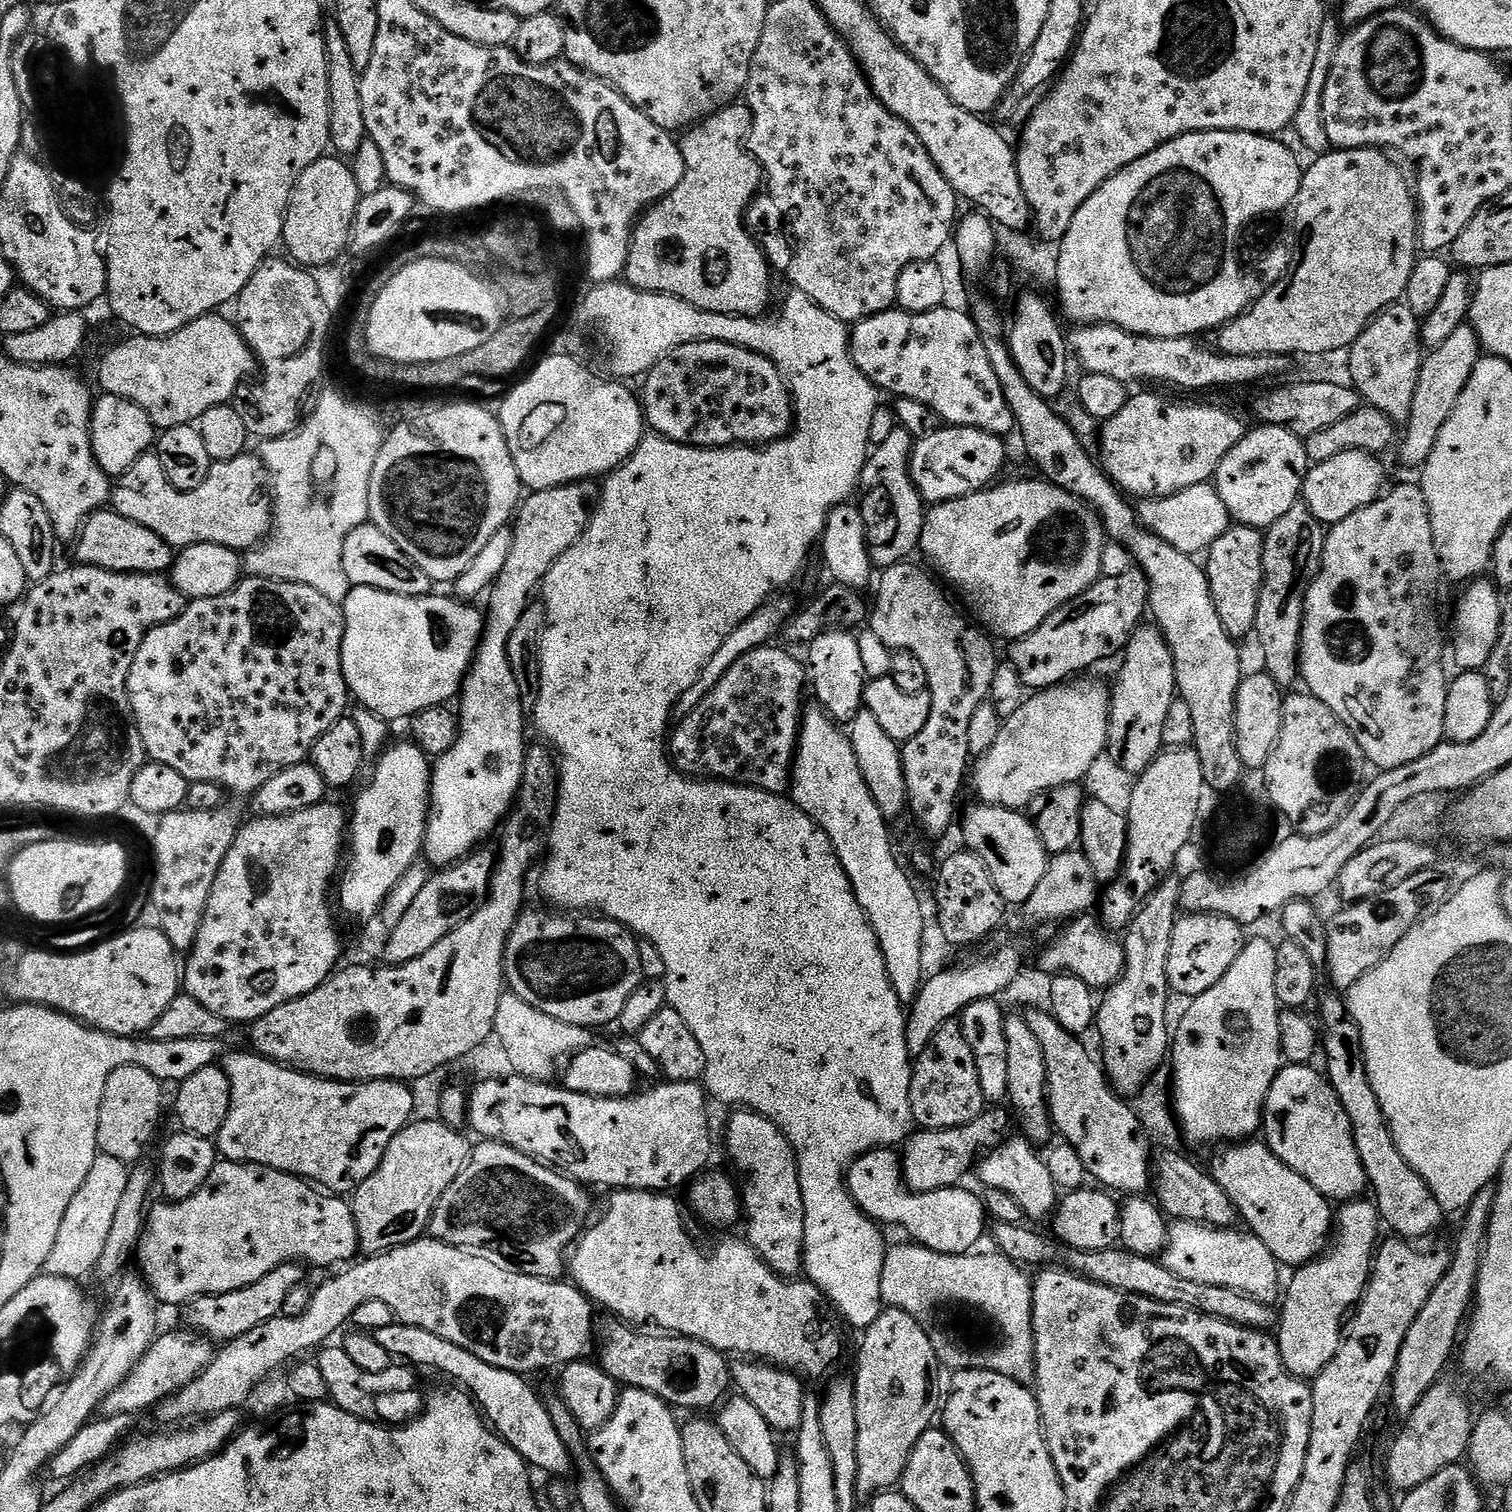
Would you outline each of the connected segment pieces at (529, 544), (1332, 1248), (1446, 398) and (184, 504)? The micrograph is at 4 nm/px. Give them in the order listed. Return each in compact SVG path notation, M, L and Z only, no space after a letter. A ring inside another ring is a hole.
M578 480L575 484L563 484L557 488L547 488L541 492L532 492L523 497L522 503L519 505L518 511L514 516L514 527L512 528L512 545L510 546L510 555L506 558L506 563L502 566L502 574L498 574L498 578L492 583L490 591L487 593L488 608L486 607L486 615L484 618L484 633L480 639L480 648L476 652L476 658L472 662L472 667L468 669L468 676L464 679L464 686L460 690L458 697L458 719L460 721L460 733L454 742L454 746L450 750L446 750L446 754L442 754L434 764L432 769L432 791L430 793L430 803L428 806L428 825L426 826L426 834L424 835L424 847L422 849L423 859L427 860L432 866L447 866L456 864L457 861L464 859L469 852L473 851L482 840L486 839L492 831L495 833L501 827L502 821L513 811L516 795L520 793L520 783L522 782L522 770L524 769L524 754L526 751L526 743L524 744L524 719L526 713L524 707L520 705L520 695L518 694L518 682L514 682L514 670L510 670L510 662L508 661L508 643L510 642L510 634L514 634L515 628L518 626L518 618L522 618L522 614L528 608L532 591L539 589L542 582L546 578L546 574L554 566L554 562L558 562L558 558L562 554L566 554L566 550L570 550L570 546L574 546L574 542L578 542L578 538L586 529L588 529L588 521L592 519L594 505L599 501L602 491L601 485L598 486L592 480Z
M1357 1198L1347 1201L1341 1208L1344 1209L1341 1212L1339 1209L1334 1216L1334 1239L1323 1254L1317 1256L1309 1264L1299 1265L1293 1271L1296 1273L1293 1274L1289 1284L1287 1281L1286 1291L1282 1296L1284 1309L1281 1307L1278 1312L1278 1339L1282 1362L1292 1375L1301 1378L1315 1378L1334 1358L1334 1354L1338 1354L1346 1321L1354 1306L1359 1305L1360 1298L1368 1286L1368 1278L1372 1274L1372 1262L1378 1247L1376 1231L1382 1228L1380 1214L1376 1210L1375 1203L1368 1198Z
M1464 323L1442 342L1442 346L1431 349L1420 361L1418 374L1418 390L1414 390L1414 406L1410 406L1408 423L1403 425L1400 444L1400 460L1410 467L1419 469L1430 458L1430 450L1434 450L1434 442L1438 442L1438 433L1446 426L1446 418L1454 411L1458 403L1458 394L1466 390L1466 382L1470 382L1470 374L1474 374L1474 366L1480 361L1482 349L1478 334L1471 323Z
M155 454L143 456L115 481L110 504L122 518L130 518L138 522L138 526L154 530L154 534L158 534L158 538L165 540L174 550L195 544L217 544L237 550L252 550L263 544L272 531L272 498L266 487L266 469L264 461L256 454L245 454L230 462L213 463L206 482L202 482L198 490L189 492L179 492L170 486L166 470L162 470L162 462L158 462Z

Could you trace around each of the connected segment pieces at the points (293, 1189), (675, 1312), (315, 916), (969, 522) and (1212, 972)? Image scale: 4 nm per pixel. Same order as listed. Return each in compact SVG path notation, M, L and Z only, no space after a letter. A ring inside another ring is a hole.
M221 1159L214 1166L208 1181L197 1192L190 1194L190 1198L179 1202L163 1203L151 1205L144 1221L144 1230L140 1233L140 1246L134 1253L135 1259L137 1261L140 1259L141 1269L139 1268L139 1271L148 1287L152 1289L153 1296L161 1305L180 1304L179 1306L187 1306L191 1300L196 1300L200 1296L221 1296L222 1294L230 1294L234 1290L242 1290L262 1278L266 1278L266 1274L270 1274L270 1270L274 1270L283 1264L309 1260L316 1268L328 1268L331 1264L341 1263L340 1265L343 1265L353 1259L353 1257L351 1258L352 1255L357 1255L360 1246L352 1206L343 1195L329 1194L327 1191L313 1186L309 1181L301 1180L299 1176L291 1176L288 1172L279 1172L261 1164L236 1164L232 1160Z
M616 1190L609 1196L612 1197L604 1217L596 1225L585 1227L570 1252L571 1283L593 1305L600 1307L601 1304L616 1315L613 1317L636 1326L647 1325L644 1324L647 1320L653 1320L657 1324L655 1327L665 1333L689 1336L725 1354L736 1352L732 1354L740 1358L755 1358L800 1374L809 1372L812 1376L831 1370L832 1363L840 1356L840 1340L832 1332L820 1332L816 1303L821 1303L822 1297L815 1284L792 1284L796 1282L777 1276L743 1239L724 1240L709 1252L703 1252L692 1241L680 1217L675 1195Z
M325 802L294 814L255 819L237 831L230 854L226 854L218 878L214 878L196 941L186 952L188 961L182 964L183 991L233 1025L247 1025L287 1000L305 996L322 986L337 971L336 955L340 952L336 920L324 895L328 883L337 879L342 868L340 855L343 857L346 852L349 813Z
M1043 478L1035 479L1012 480L1009 484L997 483L995 486L989 486L980 489L978 492L966 494L962 498L954 498L941 504L933 504L924 513L924 525L922 526L919 551L921 553L924 552L925 558L960 591L961 598L966 603L972 604L973 610L976 611L977 618L975 617L975 619L985 629L993 628L998 635L1005 636L1005 641L1008 642L1021 640L1026 634L1038 630L1038 626L1042 626L1042 622L1046 622L1046 618L1050 618L1050 614L1054 614L1054 610L1058 610L1058 606L1062 606L1068 600L1078 598L1078 594L1082 594L1102 575L1101 560L1102 550L1106 543L1106 533L1104 524L1099 516L1083 500L1070 495L1069 492L1062 490L1057 484L1049 484Z
M1184 914L1177 919L1174 934L1170 938L1170 954L1166 962L1168 986L1173 993L1187 998L1206 994L1210 986L1222 982L1222 974L1234 966L1234 958L1244 949L1245 929L1229 916L1207 914Z

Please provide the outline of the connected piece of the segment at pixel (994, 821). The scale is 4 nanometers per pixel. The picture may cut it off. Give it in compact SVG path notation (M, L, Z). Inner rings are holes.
M972 802L968 809L963 809L964 844L963 847L973 852L986 866L992 875L994 886L998 886L998 894L1002 894L1005 905L1027 905L1030 894L1042 882L1042 874L1046 874L1050 854L1042 846L1042 838L1038 838L1038 830L1034 830L1032 821L1023 811L1014 808L1003 808L1001 804L982 804Z

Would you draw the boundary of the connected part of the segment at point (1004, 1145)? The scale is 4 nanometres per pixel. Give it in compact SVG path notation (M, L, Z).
M1011 1138L1005 1139L1003 1142L997 1144L995 1148L991 1149L991 1151L979 1161L978 1172L980 1168L981 1185L983 1185L984 1188L1006 1190L1006 1194L1010 1194L1010 1198L1014 1198L1018 1202L1018 1206L1022 1206L1024 1215L1029 1221L1044 1220L1046 1218L1048 1220L1049 1217L1055 1213L1058 1203L1058 1195L1056 1196L1056 1180L1052 1177L1052 1172L1048 1169L1047 1162L1032 1149L1035 1148L1033 1141L1027 1138L1019 1139L1020 1140L1011 1140Z

